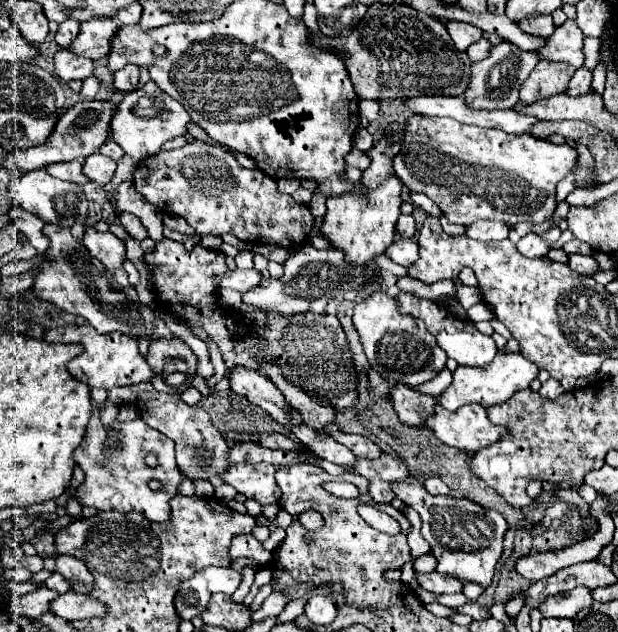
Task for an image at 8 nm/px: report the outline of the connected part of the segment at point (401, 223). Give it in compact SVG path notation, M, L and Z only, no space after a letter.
M401 214L399 220L397 220L397 232L401 236L405 236L405 238L411 238L415 234L415 220L413 220L413 216Z

